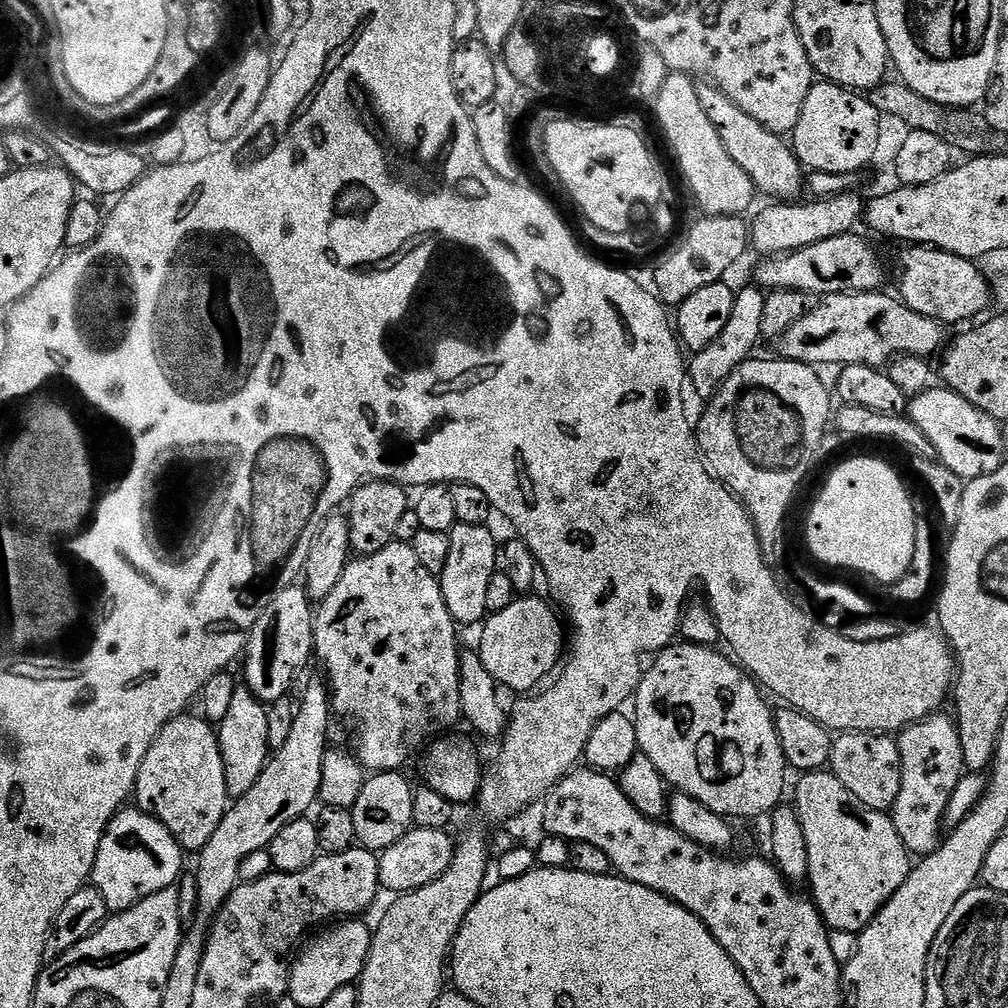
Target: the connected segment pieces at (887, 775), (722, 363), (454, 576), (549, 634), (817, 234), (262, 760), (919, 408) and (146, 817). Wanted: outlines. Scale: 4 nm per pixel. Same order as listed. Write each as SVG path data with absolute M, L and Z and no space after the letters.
M845 732L837 735L832 742L832 762L830 771L839 778L842 786L854 794L854 798L864 808L875 812L888 812L894 806L900 789L900 756L897 741L891 735L878 732Z
M759 287L740 288L734 298L734 310L730 313L730 322L706 350L695 353L690 360L690 388L703 398L716 395L721 386L730 378L730 374L739 364L744 364L755 352L756 343L762 340L762 314L766 314L766 295Z
M456 523L448 533L450 538L450 554L446 561L446 570L439 576L442 598L446 602L446 610L450 610L452 619L457 625L479 625L489 615L486 610L486 589L490 578L496 572L495 560L498 540L492 537L491 527L479 524Z
M536 594L521 595L513 604L506 606L506 610L493 612L483 621L479 629L478 651L486 670L490 670L497 685L523 693L523 688L532 680L532 668L545 668L552 673L557 671L566 652L566 628L557 609L545 600L539 600Z
M859 191L839 192L836 196L816 198L813 204L800 204L801 202L772 202L769 208L764 208L750 224L750 244L753 249L757 248L764 258L783 256L789 252L797 252L806 246L814 246L814 242L826 242L826 238L838 238L849 235L856 223L863 221L866 216L866 200L860 197Z
M247 686L237 687L230 710L218 726L222 762L226 770L226 790L229 797L238 798L258 782L258 774L267 766L270 759L266 722L268 708Z
M929 386L924 392L911 397L906 413L908 419L914 422L914 426L918 426L918 430L922 430L922 434L926 434L940 463L954 470L958 478L967 482L986 474L994 474L994 470L1006 463L1001 421L978 410L974 402L966 402L966 398L962 398L962 394L953 388L939 387Z
M128 806L117 812L104 831L90 877L91 883L102 894L109 913L133 908L138 902L173 887L181 879L179 842L155 816Z

